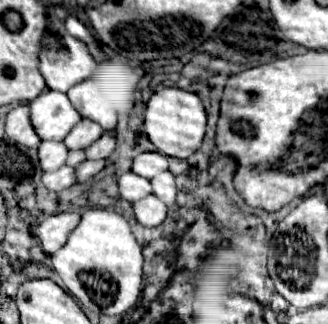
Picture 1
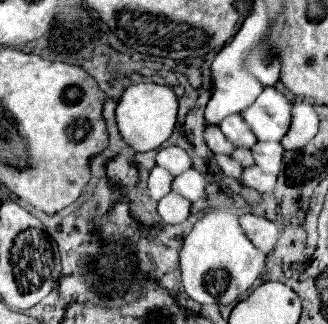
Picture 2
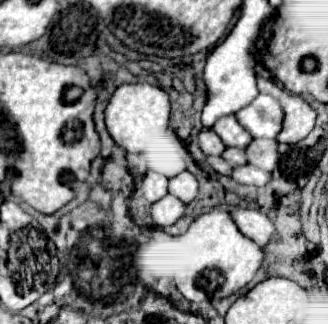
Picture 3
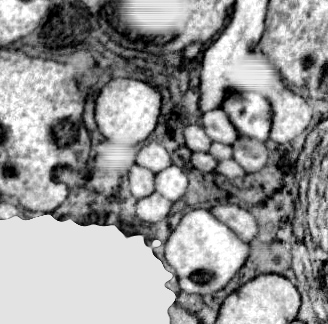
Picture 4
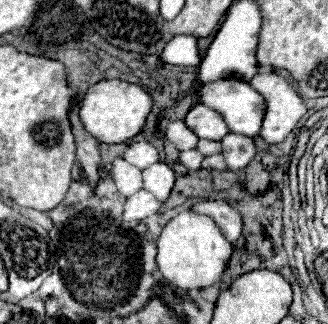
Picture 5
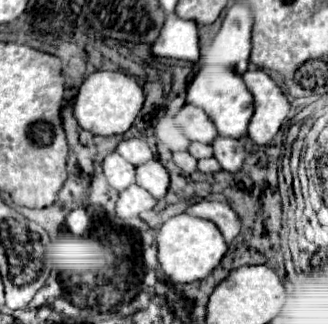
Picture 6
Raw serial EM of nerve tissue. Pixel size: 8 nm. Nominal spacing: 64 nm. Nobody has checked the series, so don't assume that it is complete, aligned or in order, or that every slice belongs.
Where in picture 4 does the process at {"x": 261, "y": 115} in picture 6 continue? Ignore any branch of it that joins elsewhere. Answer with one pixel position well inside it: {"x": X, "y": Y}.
{"x": 292, "y": 115}

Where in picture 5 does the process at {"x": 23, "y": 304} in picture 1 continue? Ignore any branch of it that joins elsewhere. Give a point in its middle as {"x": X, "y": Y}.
{"x": 258, "y": 302}

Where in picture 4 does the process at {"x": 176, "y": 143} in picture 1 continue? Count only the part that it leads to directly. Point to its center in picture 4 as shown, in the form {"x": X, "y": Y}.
{"x": 127, "y": 110}

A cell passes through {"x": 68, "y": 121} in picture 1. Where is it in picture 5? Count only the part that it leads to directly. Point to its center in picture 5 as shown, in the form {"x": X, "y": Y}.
{"x": 242, "y": 108}

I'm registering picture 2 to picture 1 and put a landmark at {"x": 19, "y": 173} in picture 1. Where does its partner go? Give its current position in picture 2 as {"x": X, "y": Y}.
{"x": 305, "y": 177}

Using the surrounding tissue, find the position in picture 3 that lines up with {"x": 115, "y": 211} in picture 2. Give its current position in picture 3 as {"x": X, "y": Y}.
{"x": 118, "y": 216}

